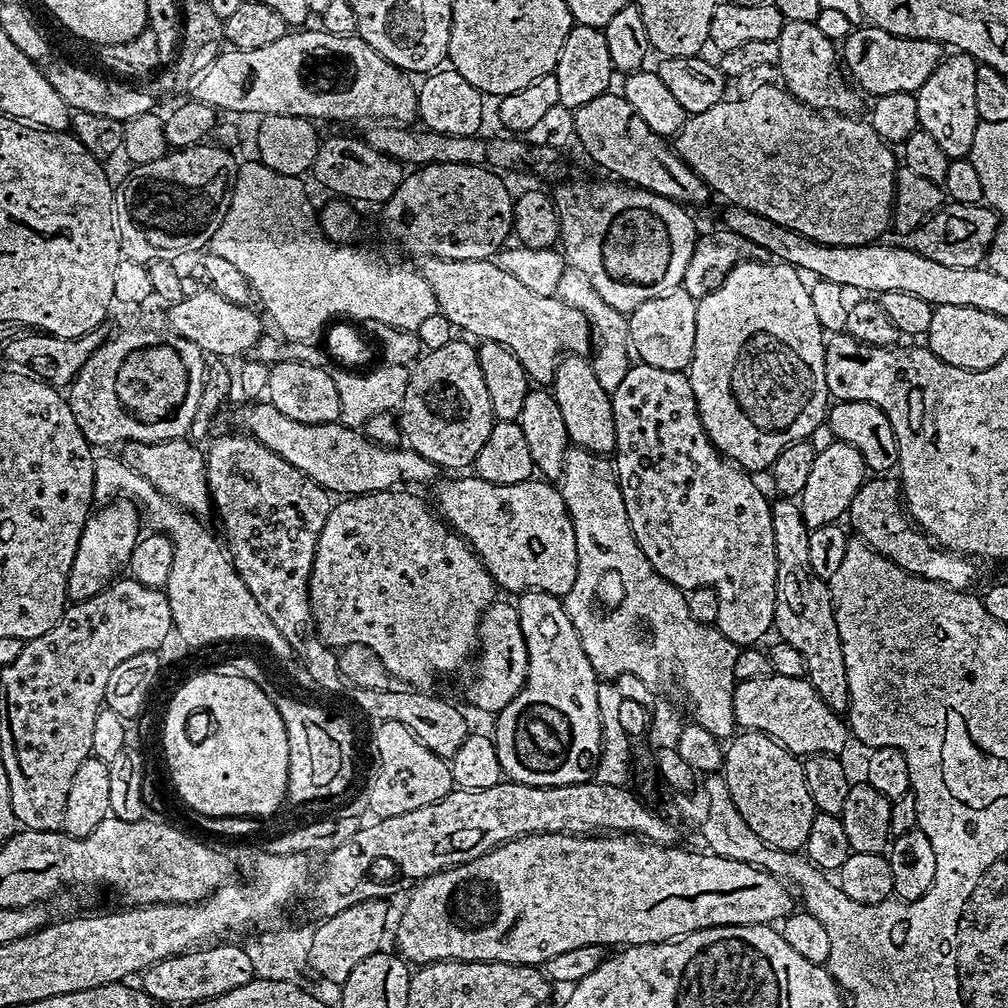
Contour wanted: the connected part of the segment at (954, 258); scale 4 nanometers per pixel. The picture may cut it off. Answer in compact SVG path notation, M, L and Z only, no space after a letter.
M945 203L945 208L937 207L927 217L928 220L910 240L911 247L918 254L939 262L941 266L974 266L981 267L988 255L988 247L996 233L997 213L983 203L953 204Z

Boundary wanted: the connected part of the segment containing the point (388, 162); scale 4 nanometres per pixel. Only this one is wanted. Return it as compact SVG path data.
M332 136L321 139L320 149L312 163L311 179L314 178L333 197L343 198L349 202L369 200L376 206L383 205L401 188L406 175L405 165L400 161L374 150L367 139L350 136Z

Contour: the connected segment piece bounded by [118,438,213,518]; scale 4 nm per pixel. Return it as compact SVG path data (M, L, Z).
M185 438L147 444L130 440L119 445L118 456L126 466L148 479L168 502L195 517L204 518L207 512L213 511L212 495L208 493L208 462L205 453L201 449L199 452L190 441L191 439Z

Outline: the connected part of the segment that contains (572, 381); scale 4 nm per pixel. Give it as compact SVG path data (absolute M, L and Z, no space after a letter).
M569 354L560 361L550 391L556 397L558 410L562 410L562 422L566 422L566 434L575 447L597 454L615 453L616 431L612 397L601 387L591 363L584 356Z

